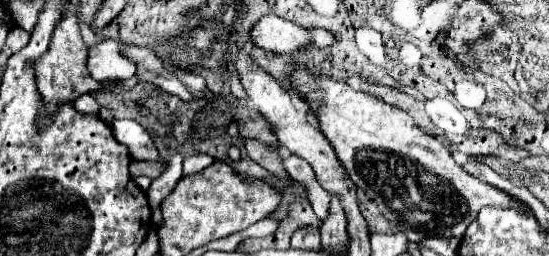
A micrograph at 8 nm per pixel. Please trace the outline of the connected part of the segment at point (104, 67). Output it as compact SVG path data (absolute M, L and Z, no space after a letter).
M105 39L89 47L87 67L93 79L129 79L135 75L135 63L121 55L123 41Z

